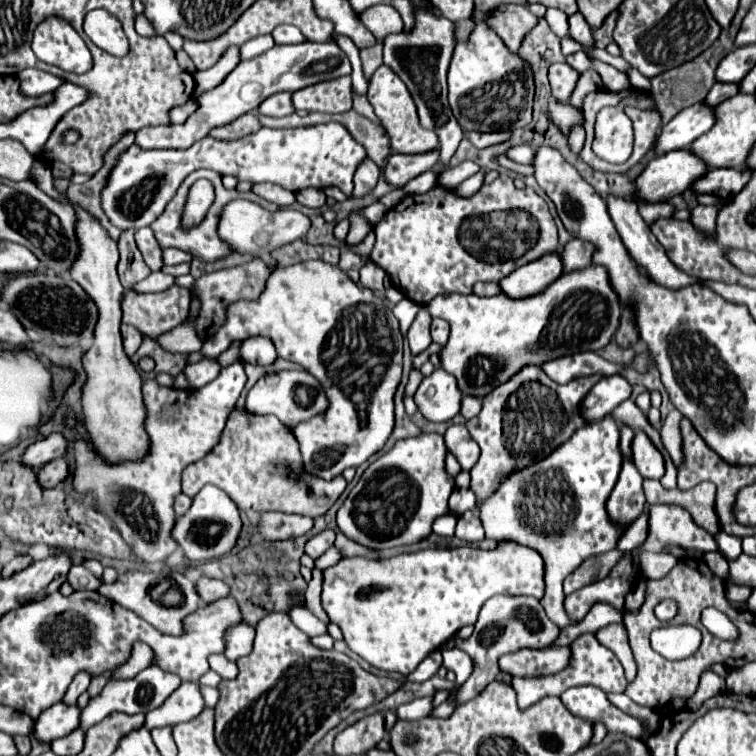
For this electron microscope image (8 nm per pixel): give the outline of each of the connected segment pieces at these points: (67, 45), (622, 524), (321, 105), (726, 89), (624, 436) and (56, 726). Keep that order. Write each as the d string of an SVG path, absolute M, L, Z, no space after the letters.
M47 18L41 22L35 30L31 46L39 60L65 72L85 74L93 68L93 58L83 38L61 18Z
M623 460L623 468L619 480L607 500L609 520L619 528L629 528L647 506L647 498L643 494L643 478L633 468L631 460Z
M335 78L329 82L319 82L315 86L307 86L293 94L295 110L307 112L345 112L351 104L351 78Z
M715 82L713 84L713 88L709 90L709 94L705 96L705 104L709 104L709 106L717 106L719 102L723 102L723 100L727 100L727 98L731 98L731 96L735 96L737 94L737 90L739 90L739 86L737 84L721 84L721 82Z
M623 426L621 428L621 452L631 458L631 440L633 440L635 432L629 428L629 426Z
M55 704L53 708L47 708L41 712L41 716L33 724L31 736L39 742L53 742L57 738L63 738L65 734L73 732L77 728L77 716L79 716L77 706L67 706L67 704Z

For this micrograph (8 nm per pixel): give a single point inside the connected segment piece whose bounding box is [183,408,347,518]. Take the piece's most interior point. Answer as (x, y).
(257, 462)

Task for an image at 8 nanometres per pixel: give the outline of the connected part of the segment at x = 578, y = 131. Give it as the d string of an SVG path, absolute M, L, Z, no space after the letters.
M575 126L575 130L571 130L569 134L569 148L575 156L579 156L579 152L583 150L585 144L585 130L581 126Z

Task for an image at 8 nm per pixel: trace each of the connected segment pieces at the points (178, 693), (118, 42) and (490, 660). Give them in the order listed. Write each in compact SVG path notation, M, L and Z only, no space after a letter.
M183 682L159 708L151 710L145 718L145 728L153 730L159 726L173 726L179 722L193 720L203 710L205 702L199 692L199 684Z
M93 10L85 16L85 34L103 50L113 56L125 56L129 52L127 36L115 18L107 18L105 10Z
M493 596L493 600L487 600L485 606L479 612L479 620L475 624L475 630L469 638L459 638L455 636L455 646L465 650L467 654L471 654L473 662L477 662L477 668L473 670L473 674L465 680L465 684L461 684L455 692L455 702L461 706L469 700L473 700L477 696L477 692L481 692L481 688L485 688L485 684L493 682L493 676L499 672L497 668L497 660L501 654L509 654L509 652L517 652L519 648L547 648L551 646L551 642L557 638L559 634L559 626L553 624L547 616L545 610L541 608L539 600L533 596Z

